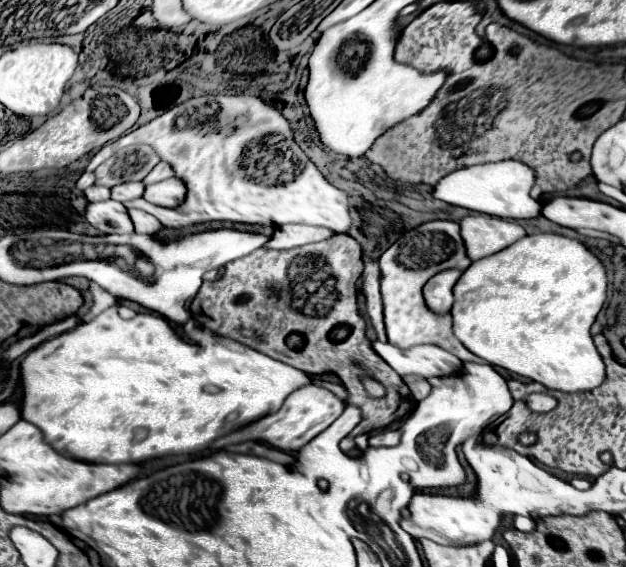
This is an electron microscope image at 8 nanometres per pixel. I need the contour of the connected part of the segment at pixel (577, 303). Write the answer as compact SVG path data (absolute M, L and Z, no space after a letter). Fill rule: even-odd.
M557 233L525 235L511 247L487 259L473 261L455 283L453 293L453 331L473 355L565 393L591 391L603 383L605 363L589 329L607 297L607 273L601 261L581 241Z

